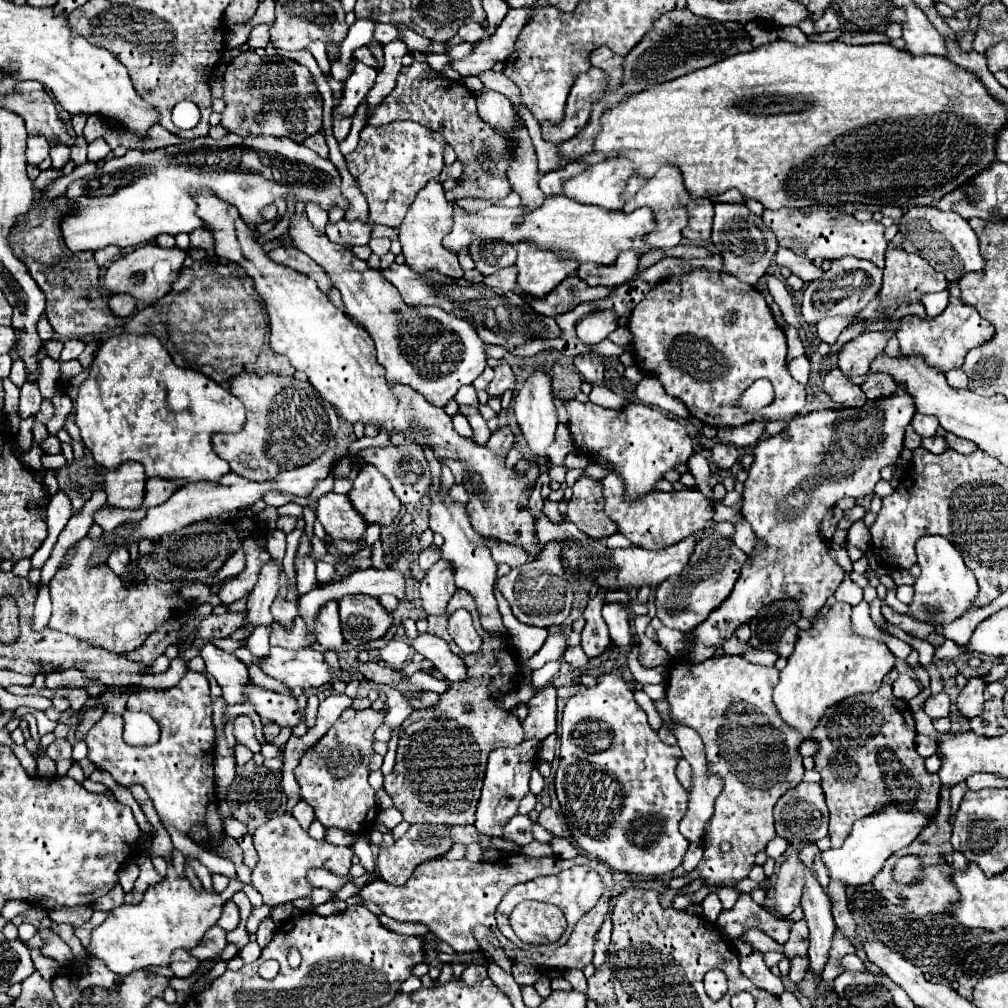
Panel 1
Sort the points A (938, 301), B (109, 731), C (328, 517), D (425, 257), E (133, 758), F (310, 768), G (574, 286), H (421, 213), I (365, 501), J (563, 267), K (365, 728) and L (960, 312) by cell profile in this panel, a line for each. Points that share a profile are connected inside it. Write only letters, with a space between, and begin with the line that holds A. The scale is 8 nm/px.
A
B E
C
D H
F K
G
I
J
L

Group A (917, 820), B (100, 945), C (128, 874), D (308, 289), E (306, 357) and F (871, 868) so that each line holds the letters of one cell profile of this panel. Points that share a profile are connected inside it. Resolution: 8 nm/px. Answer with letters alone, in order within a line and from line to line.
A F
B
C
D E

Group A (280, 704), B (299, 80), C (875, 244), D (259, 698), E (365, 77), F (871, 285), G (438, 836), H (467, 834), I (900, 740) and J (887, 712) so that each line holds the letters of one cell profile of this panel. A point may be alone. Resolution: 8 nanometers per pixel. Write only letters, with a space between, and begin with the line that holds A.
A D
B
C
E
F
G
H
I J

